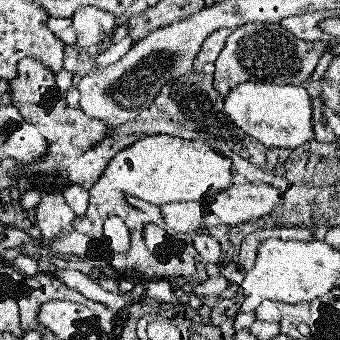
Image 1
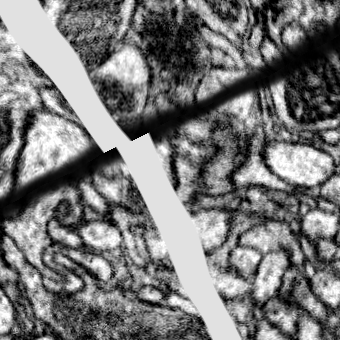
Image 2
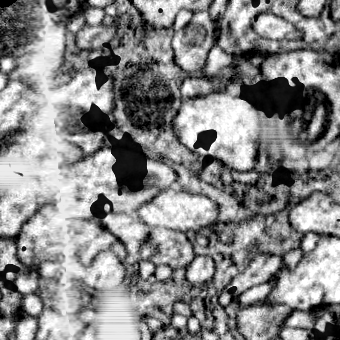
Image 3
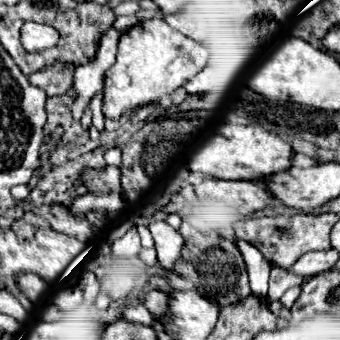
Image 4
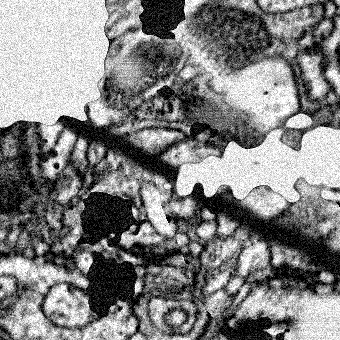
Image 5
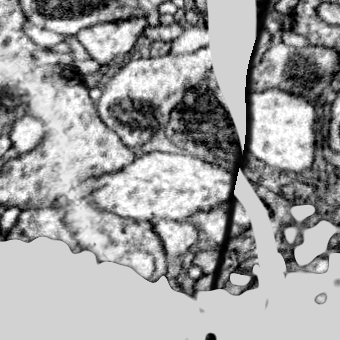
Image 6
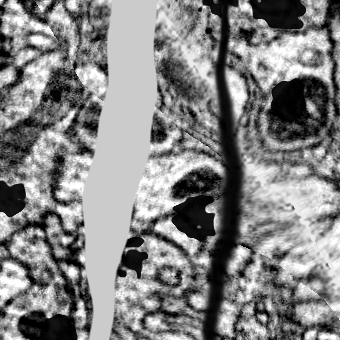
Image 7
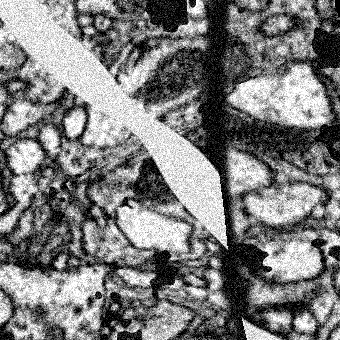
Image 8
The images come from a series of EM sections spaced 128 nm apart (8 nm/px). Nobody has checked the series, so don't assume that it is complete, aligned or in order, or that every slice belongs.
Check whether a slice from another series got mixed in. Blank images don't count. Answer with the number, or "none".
none

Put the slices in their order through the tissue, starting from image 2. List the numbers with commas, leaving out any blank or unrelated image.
2, 7, 3, 6, 1, 5, 8, 4

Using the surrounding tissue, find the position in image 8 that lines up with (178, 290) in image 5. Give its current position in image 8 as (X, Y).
(165, 299)

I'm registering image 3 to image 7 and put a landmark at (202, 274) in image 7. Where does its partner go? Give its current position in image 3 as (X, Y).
(125, 268)

